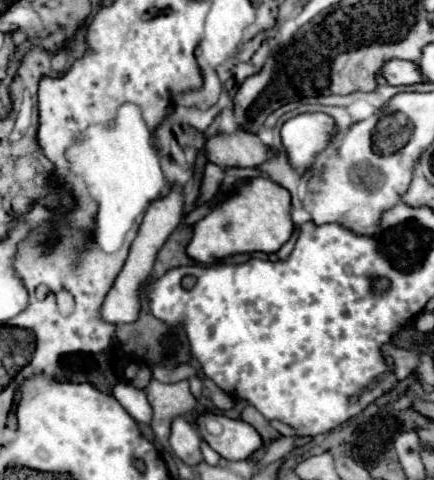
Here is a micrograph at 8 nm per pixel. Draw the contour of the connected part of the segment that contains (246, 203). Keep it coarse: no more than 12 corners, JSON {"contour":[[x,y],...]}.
{"contour":[[269,178],[193,226],[187,254],[215,264],[277,252],[293,234],[291,194]]}

